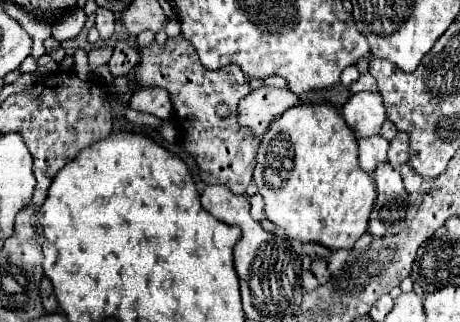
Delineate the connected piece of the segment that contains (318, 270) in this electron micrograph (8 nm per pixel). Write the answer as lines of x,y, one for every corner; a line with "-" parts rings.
317,257
317,259
311,263
311,271
313,271
313,275
319,279
321,285
325,285
325,283
331,279
331,273
329,273
329,269
327,269
327,261
321,259
321,257

